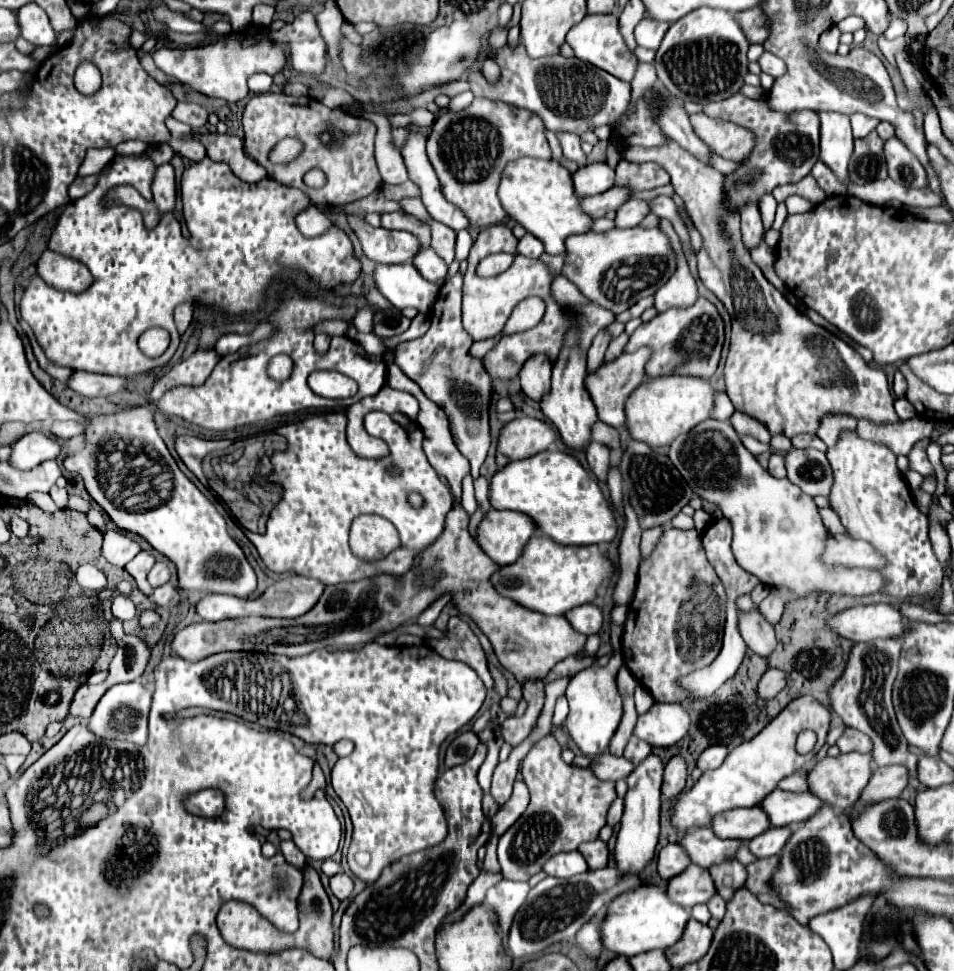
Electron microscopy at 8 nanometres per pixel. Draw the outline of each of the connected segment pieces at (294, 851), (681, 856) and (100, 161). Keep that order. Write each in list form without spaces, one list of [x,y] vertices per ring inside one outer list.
[[[282,841],[280,853],[284,855],[284,859],[286,859],[290,865],[294,865],[294,867],[298,867],[298,869],[302,869],[302,867],[306,865],[306,857],[304,857],[304,853],[294,845],[294,841]]]
[[[674,843],[674,845],[666,845],[660,853],[658,853],[658,873],[662,879],[672,879],[676,875],[680,875],[684,869],[688,869],[692,861],[688,859],[686,851],[682,849],[682,845]]]
[[[104,147],[104,149],[88,149],[86,159],[84,159],[78,175],[80,177],[86,177],[86,175],[100,173],[114,159],[114,155],[116,155],[116,151],[110,149],[110,147]]]

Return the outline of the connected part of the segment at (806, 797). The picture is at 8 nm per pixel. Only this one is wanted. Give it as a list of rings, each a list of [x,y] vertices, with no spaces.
[[[774,789],[760,807],[768,813],[768,819],[772,827],[782,827],[782,825],[792,825],[810,819],[824,807],[824,801],[812,795],[810,791],[804,793],[792,793],[792,791],[782,791]]]

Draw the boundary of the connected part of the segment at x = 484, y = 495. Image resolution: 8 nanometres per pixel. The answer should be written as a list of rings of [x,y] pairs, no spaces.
[[[478,477],[476,481],[474,481],[474,487],[476,487],[476,501],[478,501],[478,505],[480,505],[480,509],[482,509],[482,513],[486,515],[488,511],[490,511],[490,501],[488,501],[488,491],[490,491],[490,483],[484,479],[484,477]]]

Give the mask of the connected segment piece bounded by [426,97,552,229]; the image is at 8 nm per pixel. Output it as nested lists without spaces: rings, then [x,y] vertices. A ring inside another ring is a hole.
[[[480,97],[462,111],[444,111],[432,125],[426,149],[440,179],[444,197],[466,213],[470,225],[480,229],[498,225],[506,217],[506,211],[498,199],[498,185],[508,163],[522,157],[552,159],[544,137],[544,125],[538,115],[502,101]]]

